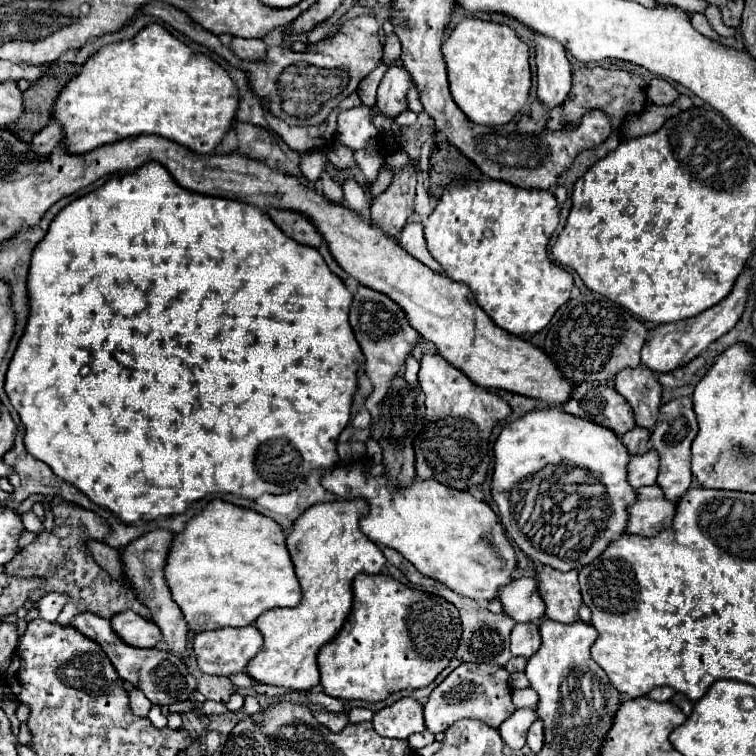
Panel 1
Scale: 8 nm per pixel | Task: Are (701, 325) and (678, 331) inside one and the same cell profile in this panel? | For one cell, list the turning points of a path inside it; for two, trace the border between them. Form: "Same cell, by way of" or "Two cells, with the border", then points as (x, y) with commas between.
Same cell, by way of (689, 327)

